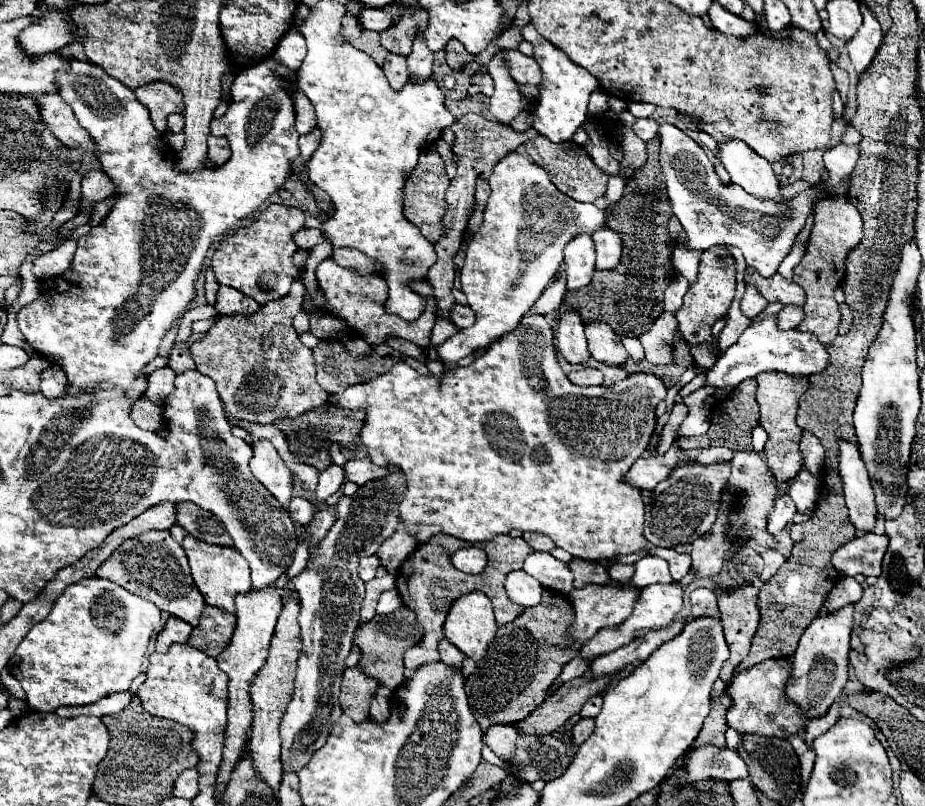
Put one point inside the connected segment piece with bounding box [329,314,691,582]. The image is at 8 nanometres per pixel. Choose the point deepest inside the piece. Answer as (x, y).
(488, 451)

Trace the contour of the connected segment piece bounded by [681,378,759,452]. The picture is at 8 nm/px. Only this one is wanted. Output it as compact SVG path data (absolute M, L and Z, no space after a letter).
M753 378L741 382L733 394L729 394L725 400L715 400L711 406L711 428L703 436L691 436L691 438L681 438L681 448L711 448L711 446L725 446L731 448L733 452L737 450L751 450L751 432L759 424L759 406L755 400L755 390L757 382Z

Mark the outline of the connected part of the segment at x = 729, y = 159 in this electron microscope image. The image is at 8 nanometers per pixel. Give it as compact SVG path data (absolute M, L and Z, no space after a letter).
M741 140L719 144L719 156L731 176L731 182L739 184L747 194L755 198L779 204L785 210L783 214L789 216L789 200L781 194L779 178L765 158L757 156Z

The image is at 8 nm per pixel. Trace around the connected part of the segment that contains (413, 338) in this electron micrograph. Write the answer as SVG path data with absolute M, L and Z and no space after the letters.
M327 258L325 262L321 262L315 270L319 286L325 294L325 304L323 310L345 320L345 324L353 330L357 330L357 334L369 344L383 344L387 338L403 338L409 340L413 344L417 344L421 350L429 348L429 340L431 340L431 330L433 324L437 320L437 308L433 302L433 288L427 280L417 280L417 282L409 282L409 288L415 294L421 294L421 298L425 300L425 310L419 316L419 320L407 322L399 316L387 314L385 312L385 300L387 300L387 284L381 276L357 276L345 268L341 268L339 264L335 264L331 258Z

